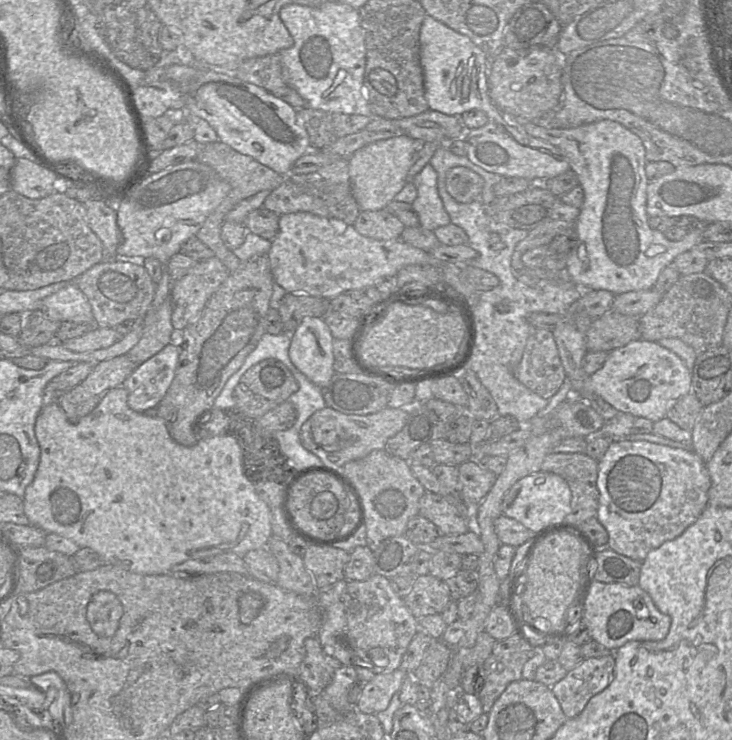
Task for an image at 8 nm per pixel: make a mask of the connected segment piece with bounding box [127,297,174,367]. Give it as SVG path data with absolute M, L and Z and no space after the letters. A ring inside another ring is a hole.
M169 298L144 317L144 329L138 343L127 353L136 367L171 343L174 328L171 323L173 304Z

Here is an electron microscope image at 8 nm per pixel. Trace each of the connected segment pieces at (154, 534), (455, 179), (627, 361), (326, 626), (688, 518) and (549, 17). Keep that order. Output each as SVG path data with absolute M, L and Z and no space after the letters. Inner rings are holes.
M124 386L111 389L99 402L99 404L86 416L79 419L77 422L71 422L66 416L63 408L57 403L57 401L47 401L39 412L35 422L35 435L40 447L40 460L37 471L35 473L33 481L26 487L23 496L24 512L31 525L36 526L46 533L56 533L63 537L73 540L79 547L88 547L97 552L104 561L104 564L112 564L120 566L126 570L139 574L158 575L170 573L171 569L188 559L201 559L212 557L221 553L231 552L243 557L247 552L255 549L266 548L268 540L272 535L272 528L270 523L270 507L256 494L254 484L249 481L245 476L242 467L242 455L241 450L234 438L229 436L218 435L209 438L201 438L196 444L192 446L184 446L176 442L169 433L165 420L162 417L148 416L145 413L137 412L131 409L128 405L128 392Z
M455 167L446 175L446 189L459 203L479 200L484 181L481 176L465 167Z
M637 339L609 352L603 366L586 377L583 392L594 392L619 412L657 422L666 417L667 410L673 402L692 392L692 371L679 356L658 342Z
M373 574L364 581L343 579L316 591L322 613L318 640L327 654L344 666L365 667L375 674L397 670L409 643L419 631L415 618L392 589L390 580Z
M614 440L609 445L604 456L598 461L597 488L599 491L599 504L597 519L608 533L607 547L613 551L629 557L633 560L644 561L647 554L663 543L680 536L689 526L695 523L708 504L708 492L711 487L711 479L706 463L694 452L667 445L656 444L649 441Z
M541 2L527 3L508 22L503 47L514 50L531 47L554 49L562 27L546 5Z

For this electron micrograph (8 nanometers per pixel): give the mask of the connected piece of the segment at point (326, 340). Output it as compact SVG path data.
M319 317L304 318L291 334L290 360L300 372L319 388L327 386L335 373L333 369L335 361L332 348L333 339L330 329L325 324L323 318Z

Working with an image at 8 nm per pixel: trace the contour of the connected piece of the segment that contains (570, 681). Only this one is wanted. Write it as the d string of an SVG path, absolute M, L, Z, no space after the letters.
M614 652L604 657L586 658L577 667L568 671L563 679L551 687L568 719L580 714L588 701L611 683L614 677L614 669Z

